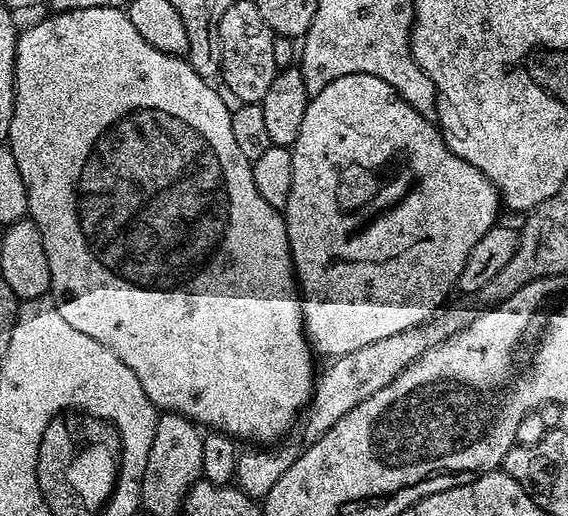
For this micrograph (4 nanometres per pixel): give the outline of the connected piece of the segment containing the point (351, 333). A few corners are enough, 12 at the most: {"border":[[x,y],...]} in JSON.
{"border":[[376,76],[306,103],[284,211],[331,359],[433,319],[498,189]]}

